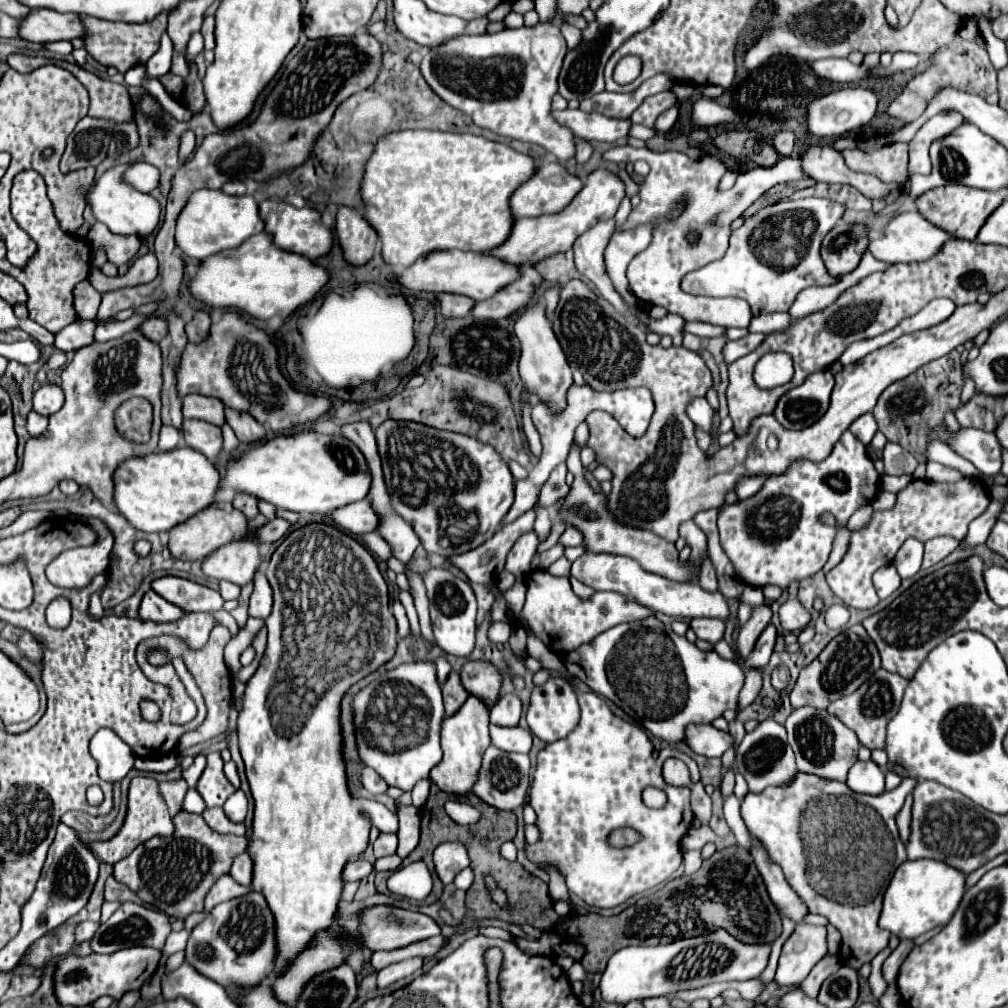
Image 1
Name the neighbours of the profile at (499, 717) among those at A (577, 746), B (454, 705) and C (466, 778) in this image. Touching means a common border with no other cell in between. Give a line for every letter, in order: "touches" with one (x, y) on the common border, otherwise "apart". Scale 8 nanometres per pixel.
A: apart
B: apart
C: touches (489, 716)

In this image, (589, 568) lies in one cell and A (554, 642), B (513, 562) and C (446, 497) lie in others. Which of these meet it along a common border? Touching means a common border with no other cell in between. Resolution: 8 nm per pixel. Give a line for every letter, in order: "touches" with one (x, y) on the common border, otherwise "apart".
A: touches (627, 598)
B: apart
C: apart

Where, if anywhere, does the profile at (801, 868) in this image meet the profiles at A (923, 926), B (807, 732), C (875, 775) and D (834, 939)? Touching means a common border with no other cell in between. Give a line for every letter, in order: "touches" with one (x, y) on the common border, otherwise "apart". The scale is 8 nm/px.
A: touches (883, 899)
B: touches (822, 777)
C: touches (862, 793)
D: touches (841, 935)

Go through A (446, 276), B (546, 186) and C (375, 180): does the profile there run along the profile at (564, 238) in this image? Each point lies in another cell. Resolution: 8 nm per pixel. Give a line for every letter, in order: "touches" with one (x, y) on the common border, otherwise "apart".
A: touches (506, 259)
B: touches (558, 211)
C: touches (507, 238)

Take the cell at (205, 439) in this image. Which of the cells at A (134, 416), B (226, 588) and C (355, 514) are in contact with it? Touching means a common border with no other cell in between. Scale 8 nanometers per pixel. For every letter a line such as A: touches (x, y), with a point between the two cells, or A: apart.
A: apart
B: apart
C: apart

